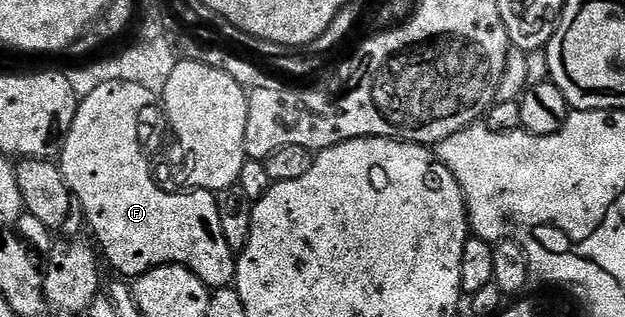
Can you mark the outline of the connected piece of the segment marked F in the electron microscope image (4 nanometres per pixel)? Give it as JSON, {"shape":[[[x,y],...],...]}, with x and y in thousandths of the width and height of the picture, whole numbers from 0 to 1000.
{"shape":[[[171,259],[146,287],[141,306],[122,331],[118,385],[93,483],[96,546],[102,555],[126,666],[128,656],[134,666],[134,681],[154,741],[152,767],[165,817],[179,830],[186,864],[198,877],[216,877],[256,833],[290,833],[304,849],[325,896],[333,899],[334,912],[363,909],[378,880],[379,811],[362,763],[362,738],[355,738],[355,697],[349,691],[344,615],[318,599],[267,606],[250,584],[245,536],[230,530],[224,454],[218,454],[221,372],[227,344],[251,312],[250,297],[216,259]]]}

